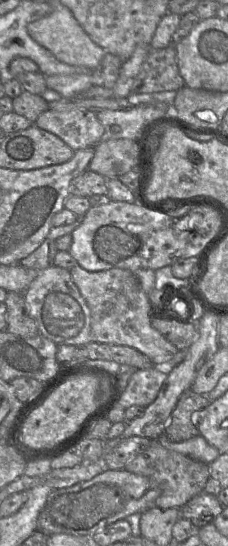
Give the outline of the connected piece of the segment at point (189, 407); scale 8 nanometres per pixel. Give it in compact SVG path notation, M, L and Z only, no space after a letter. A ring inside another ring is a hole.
M188 389L180 396L164 434L173 442L186 441L199 435L197 416L210 401L206 395Z

